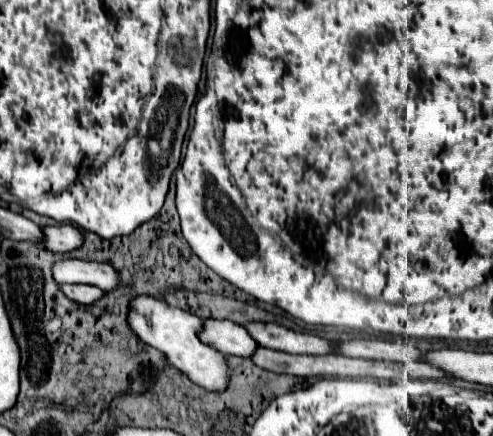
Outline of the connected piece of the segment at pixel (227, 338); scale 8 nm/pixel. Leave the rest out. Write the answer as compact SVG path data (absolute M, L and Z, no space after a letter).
M204 320L204 330L200 330L200 338L208 342L208 346L216 346L222 354L228 356L250 356L256 350L256 342L248 336L246 328L234 324L230 320Z

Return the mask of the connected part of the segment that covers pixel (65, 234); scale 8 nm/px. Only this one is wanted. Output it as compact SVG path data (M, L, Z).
M58 224L58 226L44 226L44 248L54 254L64 254L82 244L82 234L70 226L70 224Z

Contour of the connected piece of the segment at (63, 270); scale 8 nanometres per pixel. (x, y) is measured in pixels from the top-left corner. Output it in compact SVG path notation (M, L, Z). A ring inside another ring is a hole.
M64 258L56 260L52 264L52 278L56 284L92 284L98 286L100 290L108 292L116 286L118 276L108 264L100 262L86 262L86 260L76 260L76 258Z

